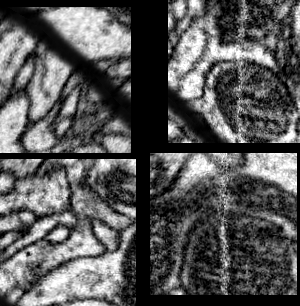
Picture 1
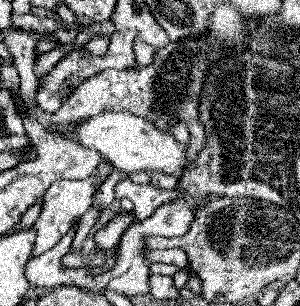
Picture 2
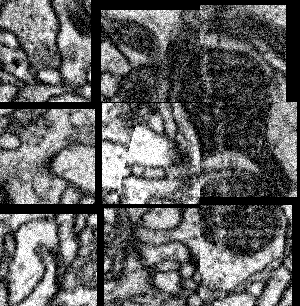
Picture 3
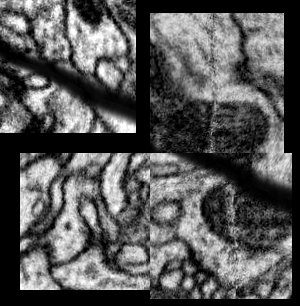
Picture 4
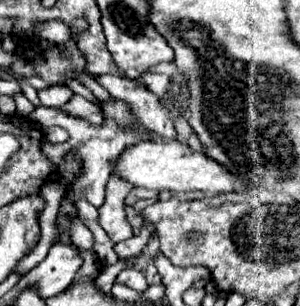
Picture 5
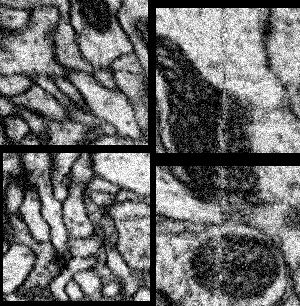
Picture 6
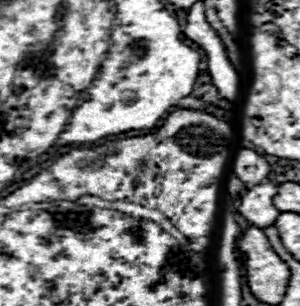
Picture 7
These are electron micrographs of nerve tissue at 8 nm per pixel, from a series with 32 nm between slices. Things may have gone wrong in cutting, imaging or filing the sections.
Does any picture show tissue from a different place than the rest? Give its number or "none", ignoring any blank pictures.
7

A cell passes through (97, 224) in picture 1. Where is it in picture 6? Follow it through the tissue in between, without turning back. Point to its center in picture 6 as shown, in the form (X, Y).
(133, 85)

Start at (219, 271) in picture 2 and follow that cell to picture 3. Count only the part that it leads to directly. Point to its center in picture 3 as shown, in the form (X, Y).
(227, 231)

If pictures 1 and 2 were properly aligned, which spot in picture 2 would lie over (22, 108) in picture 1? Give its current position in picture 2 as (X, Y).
(31, 235)

